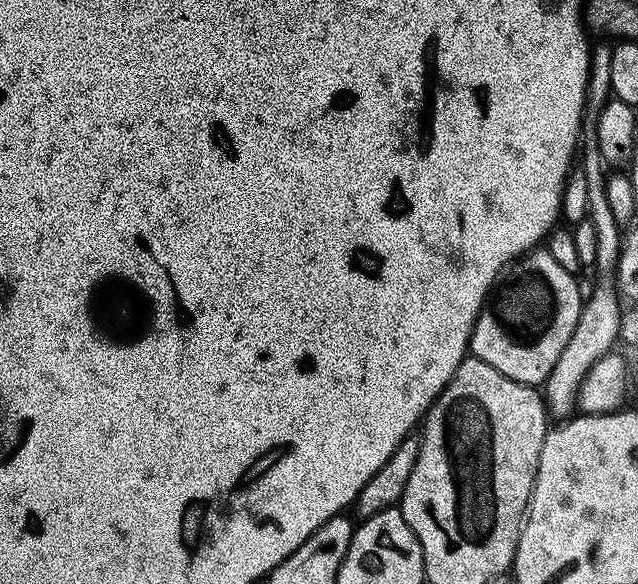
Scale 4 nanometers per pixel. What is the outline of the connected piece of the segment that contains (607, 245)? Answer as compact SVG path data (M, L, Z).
M588 218L588 220L595 229L595 260L592 263L592 268L596 270L596 286L589 298L587 295L583 301L574 333L567 341L557 363L554 364L542 390L549 413L553 417L558 416L557 418L566 418L573 413L580 384L587 376L587 372L591 370L599 358L615 347L613 344L617 343L620 335L620 317L622 315L620 304L622 305L622 300L617 290L615 274L618 269L622 232L617 221L594 222L596 218Z

